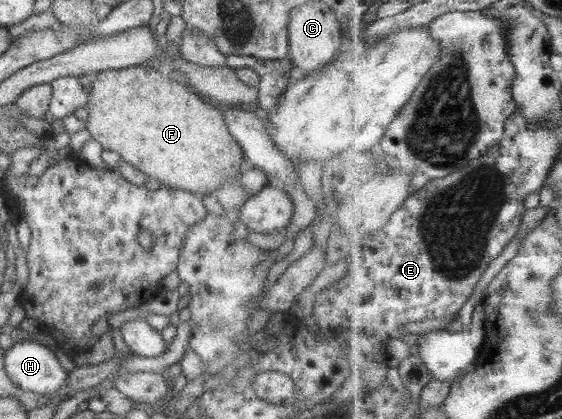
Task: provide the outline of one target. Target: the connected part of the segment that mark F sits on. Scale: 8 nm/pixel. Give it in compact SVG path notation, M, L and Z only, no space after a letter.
M147 64L101 70L94 75L85 104L88 112L85 129L103 149L117 152L122 161L129 162L148 179L156 178L164 187L179 188L201 199L204 194L213 194L224 181L243 172L242 149L230 136L220 106L188 90L176 76L163 75Z

